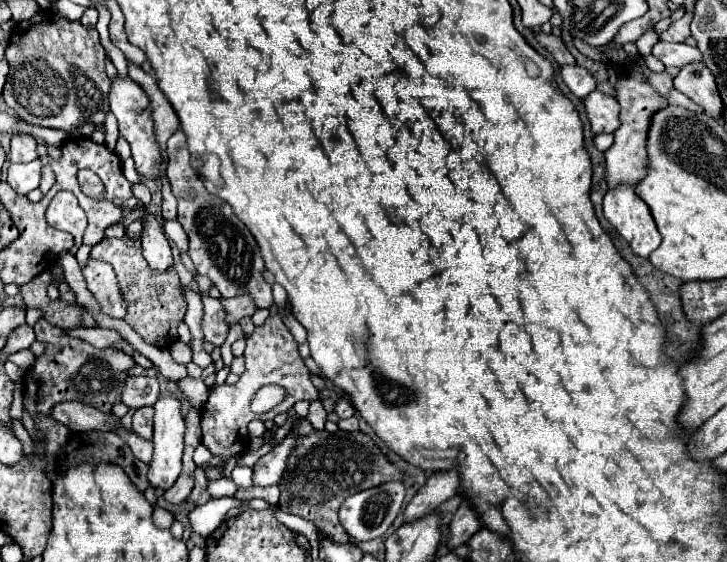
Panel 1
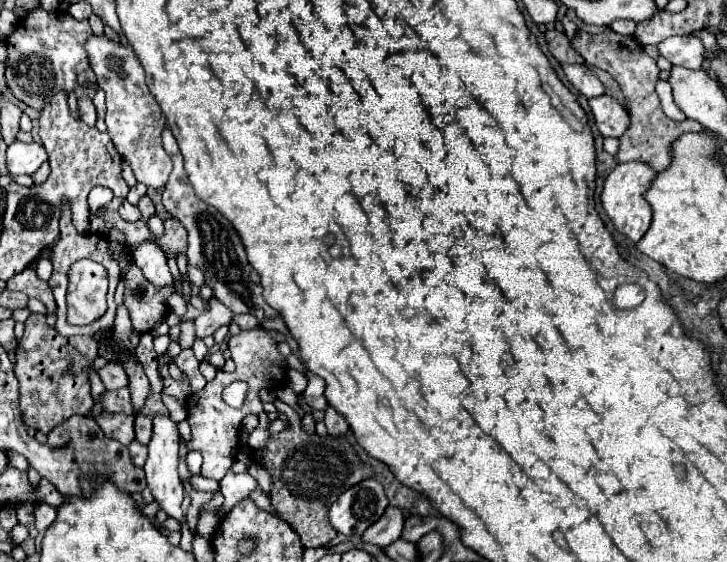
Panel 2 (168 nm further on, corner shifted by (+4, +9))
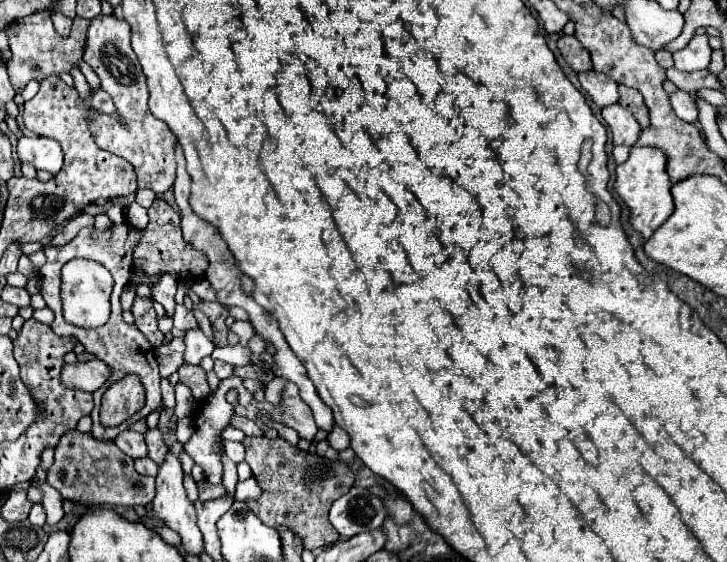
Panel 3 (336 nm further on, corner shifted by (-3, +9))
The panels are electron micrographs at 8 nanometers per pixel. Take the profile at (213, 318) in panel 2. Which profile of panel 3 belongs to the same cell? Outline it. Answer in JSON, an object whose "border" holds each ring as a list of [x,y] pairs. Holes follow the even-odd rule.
{"border":[[[190,329],[184,335],[184,345],[186,345],[184,363],[188,363],[188,365],[198,365],[214,349],[214,345],[204,339],[204,333],[200,329]]]}

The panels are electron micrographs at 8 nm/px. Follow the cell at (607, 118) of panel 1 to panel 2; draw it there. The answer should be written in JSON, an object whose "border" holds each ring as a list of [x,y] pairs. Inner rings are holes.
{"border":[[[599,95],[589,99],[589,107],[593,111],[595,125],[603,137],[621,137],[629,127],[629,115],[617,99]]]}

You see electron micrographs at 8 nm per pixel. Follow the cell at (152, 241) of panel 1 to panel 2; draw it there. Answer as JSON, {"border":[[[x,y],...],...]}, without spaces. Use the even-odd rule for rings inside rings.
{"border":[[[143,241],[143,245],[133,251],[133,259],[155,287],[173,283],[173,275],[167,265],[167,255],[163,253],[163,249],[159,249],[159,245],[155,245],[155,241]]]}

